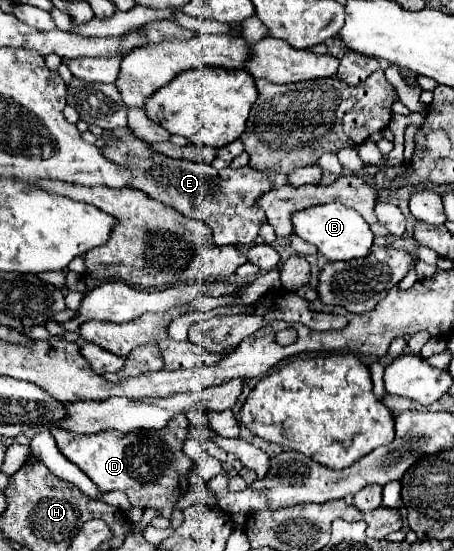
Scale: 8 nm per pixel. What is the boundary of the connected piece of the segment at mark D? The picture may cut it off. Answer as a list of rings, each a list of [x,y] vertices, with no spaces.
[[[56,429],[52,435],[62,455],[78,465],[100,491],[122,491],[134,507],[154,507],[170,519],[176,501],[190,487],[188,475],[192,471],[192,461],[186,455],[174,457],[164,439],[154,431],[144,429],[138,433],[120,433],[112,429],[92,435],[76,435],[64,429]]]

